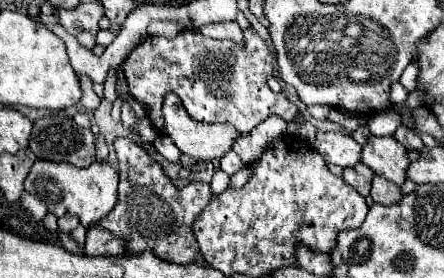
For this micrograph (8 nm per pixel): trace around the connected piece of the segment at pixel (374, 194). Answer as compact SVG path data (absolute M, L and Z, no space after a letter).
M375 176L373 186L371 186L371 198L373 198L373 202L391 206L391 204L397 204L403 198L403 194L401 194L401 188L397 184L389 182L383 176Z

